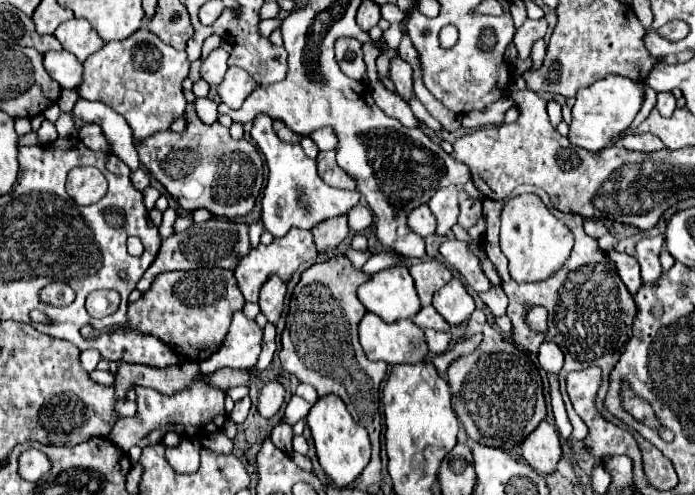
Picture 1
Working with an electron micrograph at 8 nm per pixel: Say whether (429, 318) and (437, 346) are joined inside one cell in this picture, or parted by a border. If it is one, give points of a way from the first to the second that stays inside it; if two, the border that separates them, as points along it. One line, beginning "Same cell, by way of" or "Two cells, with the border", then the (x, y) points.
Two cells, with the border (425, 331), (426, 329), (440, 330), (443, 332), (450, 331)

